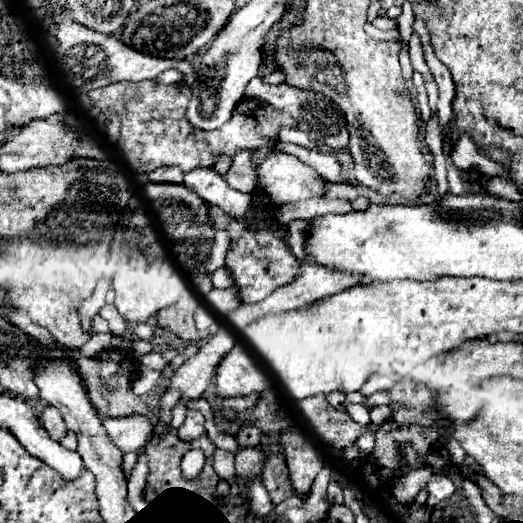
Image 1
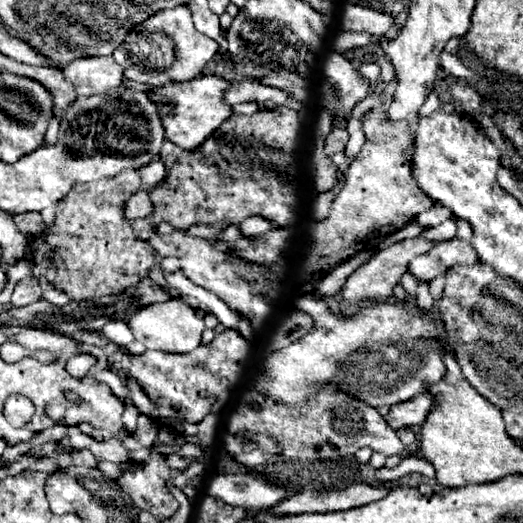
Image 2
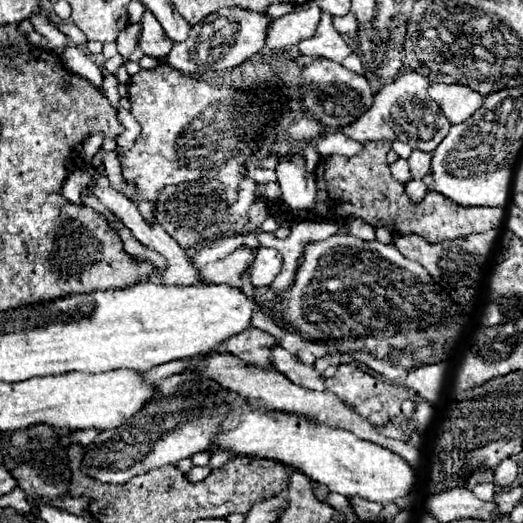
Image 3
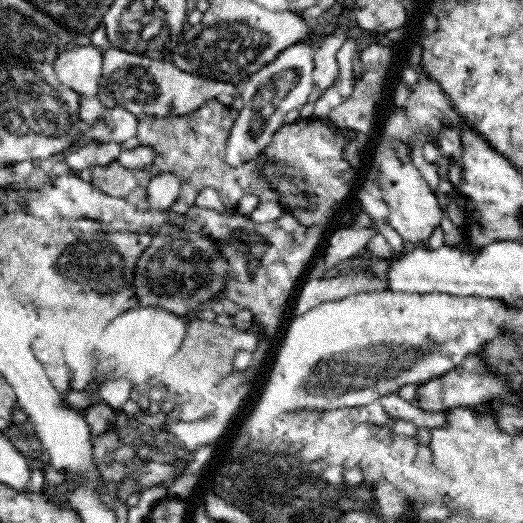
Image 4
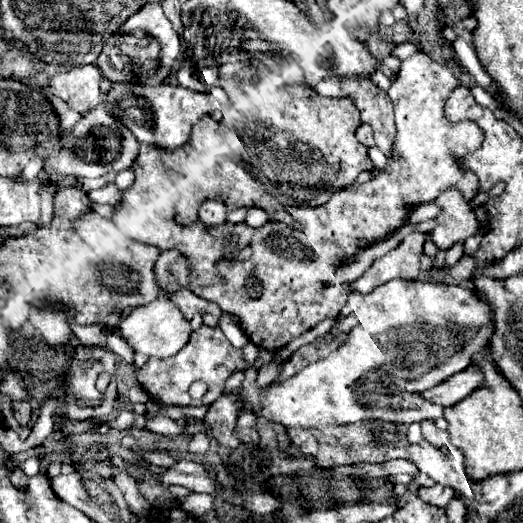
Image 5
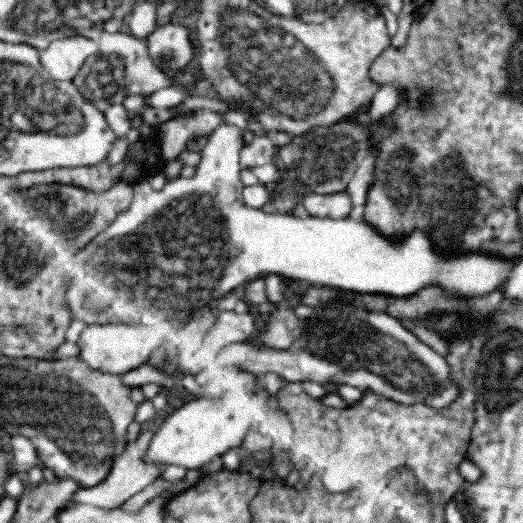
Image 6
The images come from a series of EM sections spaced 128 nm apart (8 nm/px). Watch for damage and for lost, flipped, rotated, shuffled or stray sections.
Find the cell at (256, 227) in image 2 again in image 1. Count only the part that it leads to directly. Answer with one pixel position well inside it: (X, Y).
(241, 177)

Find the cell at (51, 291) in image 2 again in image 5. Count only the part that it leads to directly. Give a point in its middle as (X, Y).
(96, 334)

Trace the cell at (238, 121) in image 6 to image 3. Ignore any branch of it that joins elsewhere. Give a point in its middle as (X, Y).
(258, 175)

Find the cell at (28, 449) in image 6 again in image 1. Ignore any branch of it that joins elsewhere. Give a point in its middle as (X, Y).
(53, 421)

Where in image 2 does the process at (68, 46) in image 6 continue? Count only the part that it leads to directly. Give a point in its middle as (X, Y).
(96, 75)

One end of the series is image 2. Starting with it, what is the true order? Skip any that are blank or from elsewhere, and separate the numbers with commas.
2, 5, 4, 1, 3, 6

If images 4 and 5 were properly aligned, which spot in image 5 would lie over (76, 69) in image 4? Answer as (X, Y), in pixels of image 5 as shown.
(73, 88)

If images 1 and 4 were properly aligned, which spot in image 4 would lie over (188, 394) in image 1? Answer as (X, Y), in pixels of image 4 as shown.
(190, 448)

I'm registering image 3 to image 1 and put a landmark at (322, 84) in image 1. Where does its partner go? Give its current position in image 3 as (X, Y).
(184, 171)

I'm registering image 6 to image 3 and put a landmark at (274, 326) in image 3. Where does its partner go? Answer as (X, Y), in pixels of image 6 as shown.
(268, 268)

